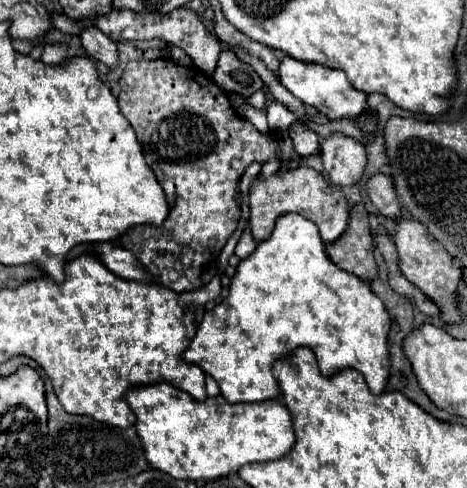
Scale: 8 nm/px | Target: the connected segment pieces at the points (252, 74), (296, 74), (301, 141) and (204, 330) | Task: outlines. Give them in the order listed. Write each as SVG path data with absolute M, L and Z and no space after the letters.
M221 50L213 80L221 90L235 92L245 98L249 98L253 92L265 86L259 74L253 70L253 66L239 60L239 56L233 50Z
M283 56L279 62L279 80L295 98L299 98L305 106L315 106L329 120L339 120L345 116L359 116L367 106L367 94L355 90L343 70Z
M303 122L291 124L289 136L291 136L293 146L295 146L295 150L297 150L299 156L317 154L317 148L319 148L319 136L317 136L315 132L311 132Z
M283 214L275 220L271 236L259 242L255 252L237 264L227 300L205 314L191 346L183 352L183 360L211 374L219 384L221 396L231 404L277 398L279 386L271 374L271 364L281 354L299 346L307 346L315 352L323 376L331 376L341 368L355 368L363 374L369 390L381 394L389 378L387 332L389 316L383 302L363 280L337 268L327 258L317 226L299 214Z

